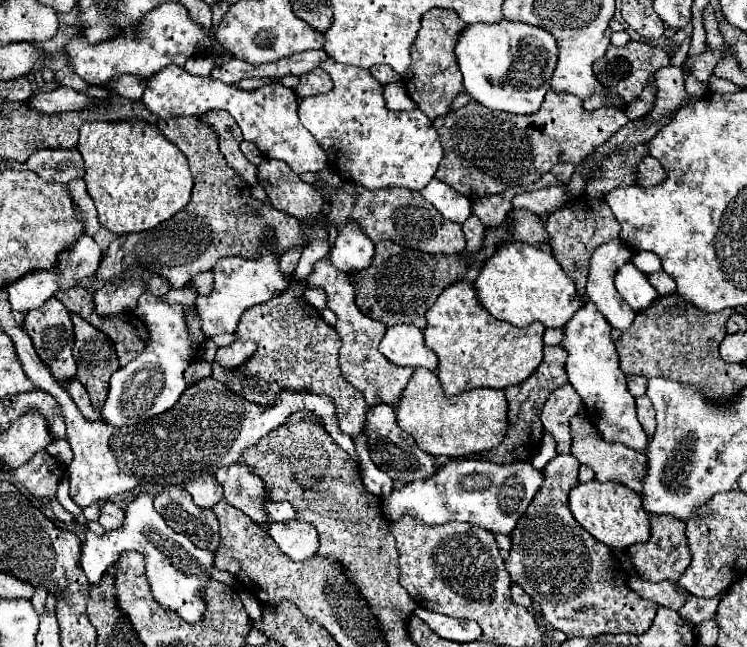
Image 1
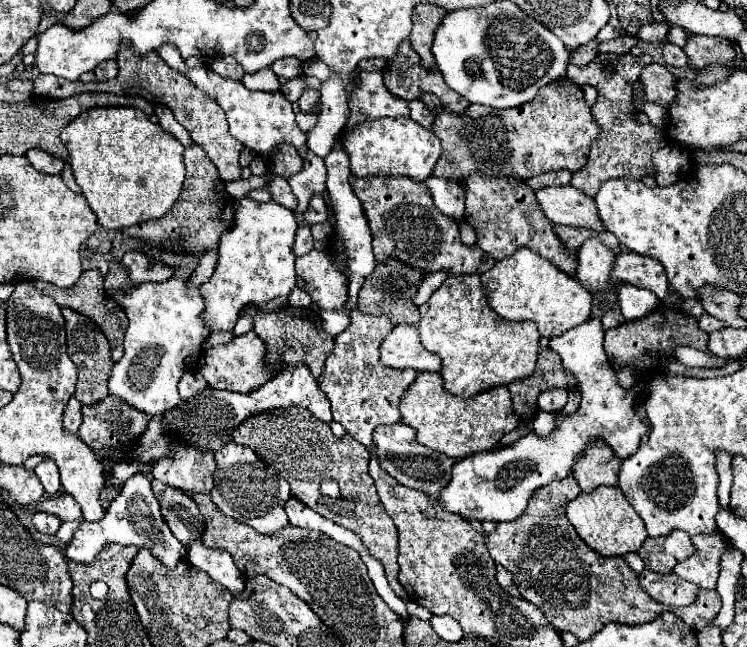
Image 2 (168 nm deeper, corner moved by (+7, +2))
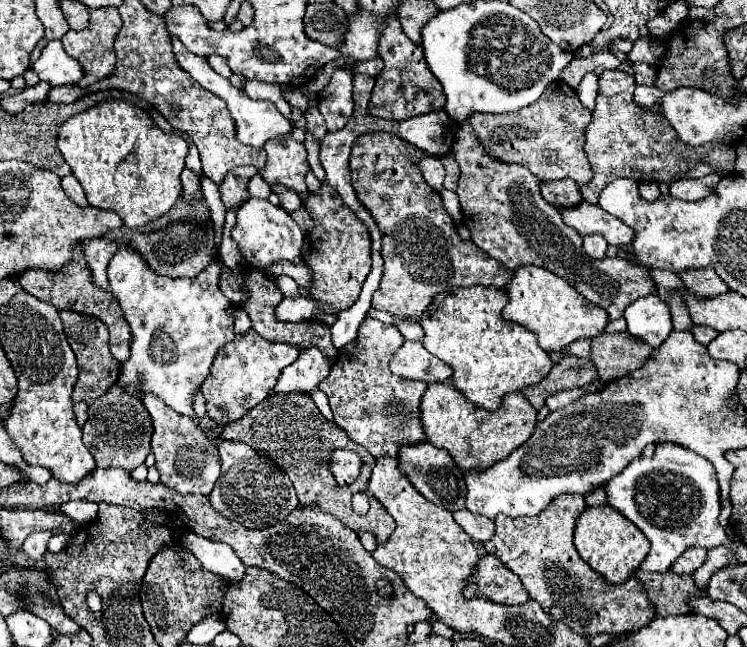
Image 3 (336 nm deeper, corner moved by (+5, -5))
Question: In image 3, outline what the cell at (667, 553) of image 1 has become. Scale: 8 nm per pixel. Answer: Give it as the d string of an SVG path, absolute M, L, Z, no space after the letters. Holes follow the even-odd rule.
M691 547L687 549L673 565L671 565L671 571L673 573L693 573L703 561L705 561L705 555L707 555L707 549L699 549L699 547Z

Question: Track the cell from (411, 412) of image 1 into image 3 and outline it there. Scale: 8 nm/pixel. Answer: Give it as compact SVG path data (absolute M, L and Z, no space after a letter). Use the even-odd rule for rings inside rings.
M447 381L427 385L419 411L425 439L439 449L447 449L463 471L485 469L505 459L513 449L523 445L527 437L531 437L537 423L537 411L527 403L523 393L507 393L497 411L487 411L465 401L465 397Z

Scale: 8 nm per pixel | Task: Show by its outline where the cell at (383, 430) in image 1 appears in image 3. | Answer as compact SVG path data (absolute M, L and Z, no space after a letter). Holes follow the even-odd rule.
M415 443L415 445L403 445L399 447L399 471L409 479L409 483L431 503L455 513L465 507L465 479L463 469L455 465L451 455L445 449L437 449L431 443Z

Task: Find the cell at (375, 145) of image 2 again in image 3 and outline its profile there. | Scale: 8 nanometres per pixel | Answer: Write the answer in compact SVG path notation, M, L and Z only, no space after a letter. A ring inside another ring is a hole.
M423 151L423 157L415 163L421 169L421 175L425 179L425 183L429 187L433 187L435 191L443 189L443 177L445 177L445 169L441 165L441 159L435 155L429 155L427 151Z

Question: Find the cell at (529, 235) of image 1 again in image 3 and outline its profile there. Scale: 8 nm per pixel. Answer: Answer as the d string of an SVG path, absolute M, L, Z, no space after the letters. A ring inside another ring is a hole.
M467 120L459 125L453 153L461 169L457 195L461 199L463 223L471 231L471 241L493 259L499 259L509 271L527 263L549 269L579 289L579 293L585 295L593 305L603 307L609 321L623 317L623 311L635 299L653 295L657 291L649 269L639 263L619 257L605 257L601 261L587 259L587 255L583 255L581 237L577 231L567 227L557 207L549 205L541 197L541 181L521 165L505 165L493 159L479 145Z

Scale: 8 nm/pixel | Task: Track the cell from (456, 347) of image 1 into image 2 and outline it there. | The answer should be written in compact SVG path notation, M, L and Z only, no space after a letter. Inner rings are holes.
M477 274L449 276L433 296L419 306L421 344L443 362L441 376L449 394L471 398L495 386L507 386L513 380L535 372L539 354L539 330L535 322L509 322L501 318L487 302L485 288Z

